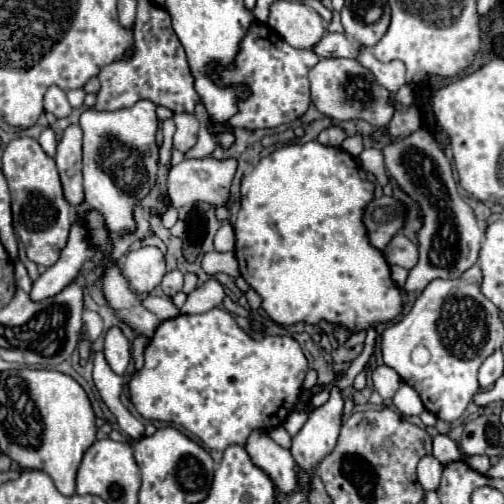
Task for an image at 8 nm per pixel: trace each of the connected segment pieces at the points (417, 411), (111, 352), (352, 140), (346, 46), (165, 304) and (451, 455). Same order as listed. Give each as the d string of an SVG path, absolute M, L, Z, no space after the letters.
M402 384L398 388L398 392L394 394L392 398L392 404L404 414L404 416L420 416L424 412L424 406L422 406L422 400L420 396L414 392L412 386L408 384Z
M112 328L106 332L106 340L104 340L104 356L110 364L110 368L116 374L124 374L128 364L130 364L130 342L128 338L122 334L122 330Z
M354 134L354 136L348 136L344 142L342 142L342 148L352 154L352 156L358 156L360 150L364 150L364 142L362 142L362 134Z
M328 32L322 36L322 40L318 40L318 44L314 44L312 52L320 58L356 58L358 48L344 34Z
M148 294L148 296L144 296L142 304L144 304L150 312L154 312L160 320L170 320L170 318L174 318L174 316L180 314L180 310L172 304L170 298L162 298L162 296Z
M438 434L438 436L434 438L434 452L432 452L432 454L434 454L442 464L450 464L450 462L456 462L456 460L462 458L456 442L450 440L448 436L442 436L442 434Z

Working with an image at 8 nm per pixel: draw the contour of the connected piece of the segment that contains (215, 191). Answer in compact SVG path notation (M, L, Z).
M214 158L182 160L180 164L172 166L166 174L170 204L174 208L182 208L194 202L206 202L206 204L216 206L216 216L220 220L228 220L226 200L230 196L230 184L232 184L234 174L236 174L236 160L214 160Z

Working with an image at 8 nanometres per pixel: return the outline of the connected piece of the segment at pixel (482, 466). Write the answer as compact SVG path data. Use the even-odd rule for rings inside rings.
M470 456L470 458L466 458L466 464L480 474L486 474L490 468L490 460L486 456Z

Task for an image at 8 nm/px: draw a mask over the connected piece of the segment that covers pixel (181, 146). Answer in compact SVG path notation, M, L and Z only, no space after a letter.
M174 114L174 124L176 124L176 134L174 134L174 148L178 148L180 152L190 150L196 144L196 134L198 134L198 120L194 114Z

